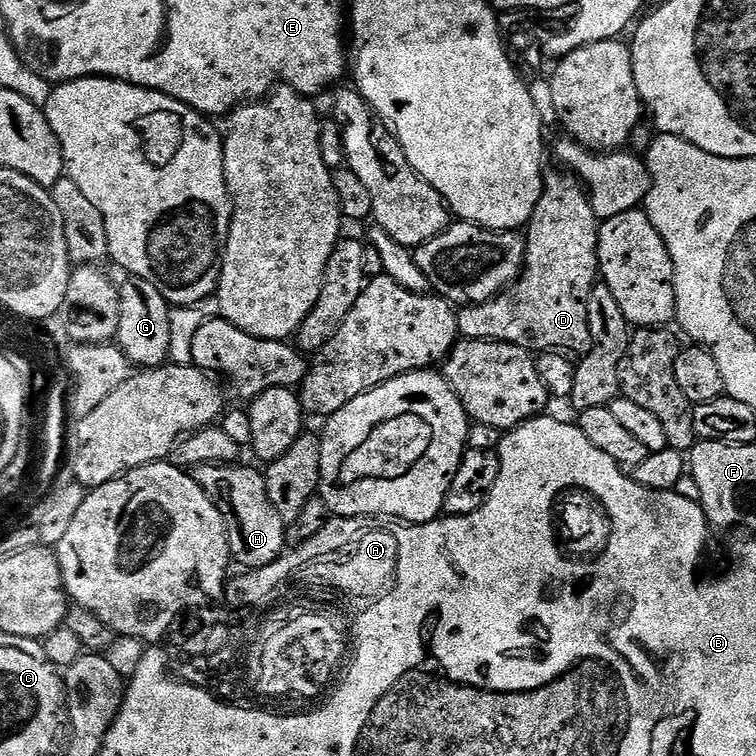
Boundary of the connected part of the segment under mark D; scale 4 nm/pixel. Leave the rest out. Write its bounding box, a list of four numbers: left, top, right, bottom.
[456,171,600,354]

